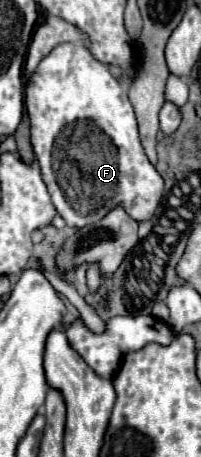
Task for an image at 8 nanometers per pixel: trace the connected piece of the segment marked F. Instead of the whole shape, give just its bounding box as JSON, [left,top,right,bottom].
[26,43,164,227]

